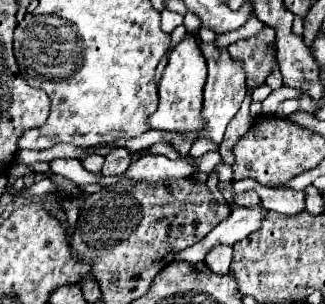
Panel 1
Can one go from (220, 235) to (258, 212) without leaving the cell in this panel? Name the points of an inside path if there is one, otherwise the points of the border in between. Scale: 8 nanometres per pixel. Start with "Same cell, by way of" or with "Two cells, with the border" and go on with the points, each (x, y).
Same cell, by way of (226, 233)

